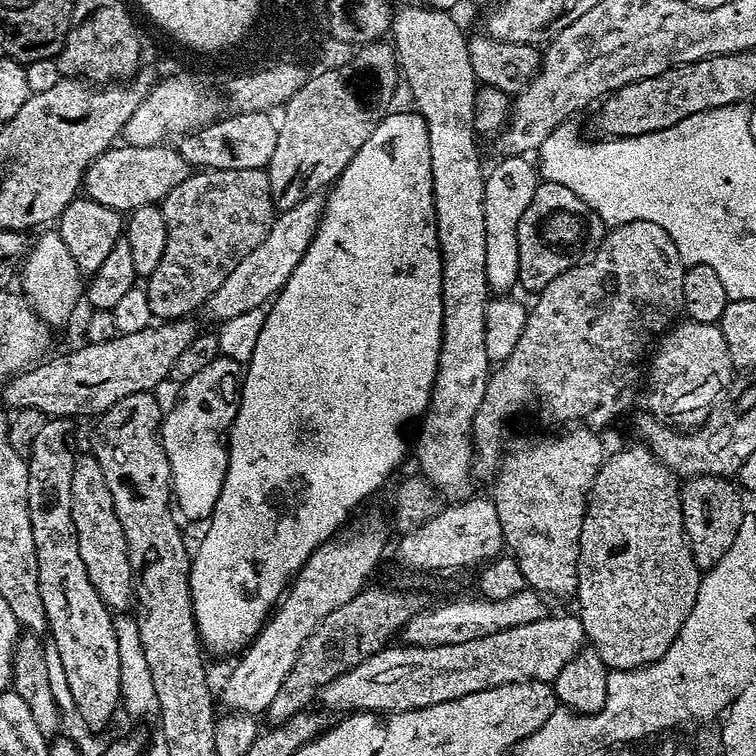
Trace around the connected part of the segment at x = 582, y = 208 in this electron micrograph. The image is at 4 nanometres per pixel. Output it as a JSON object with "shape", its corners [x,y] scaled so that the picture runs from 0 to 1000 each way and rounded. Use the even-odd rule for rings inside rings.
{"shape":[[[714,241],[706,251],[706,262],[685,294],[687,380],[700,381],[704,389],[713,389],[724,376],[733,373],[733,368],[738,368],[738,362],[754,357],[765,348],[779,332],[778,321],[792,324],[800,311],[802,298],[794,284],[775,272],[775,267],[770,267],[759,251],[738,246],[738,241]]]}

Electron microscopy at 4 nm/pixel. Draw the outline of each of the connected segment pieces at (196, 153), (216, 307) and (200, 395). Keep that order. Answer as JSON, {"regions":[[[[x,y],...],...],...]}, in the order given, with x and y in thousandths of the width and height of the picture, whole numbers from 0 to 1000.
{"regions":[[[[308,147],[298,159],[286,156],[270,168],[250,175],[235,188],[235,200],[243,212],[259,225],[287,222],[288,225],[336,225],[353,224],[366,192],[366,160],[358,159],[353,147],[339,149],[315,149]]],[[[415,258],[366,284],[352,315],[347,315],[347,320],[341,320],[341,325],[336,325],[336,331],[331,331],[310,357],[304,357],[304,368],[299,368],[299,373],[294,373],[294,378],[288,378],[286,388],[275,396],[272,413],[282,418],[283,425],[292,426],[327,411],[348,409],[365,388],[376,382],[384,362],[389,362],[389,352],[399,347],[399,336],[405,336],[407,321],[415,315],[427,278],[429,265]]],[[[298,474],[278,479],[267,495],[257,495],[257,500],[237,515],[233,536],[224,545],[221,541],[209,567],[209,581],[217,589],[217,599],[225,611],[231,671],[254,688],[274,689],[288,664],[302,620],[302,594],[294,586],[294,573],[312,550],[319,507],[316,480]]]]}

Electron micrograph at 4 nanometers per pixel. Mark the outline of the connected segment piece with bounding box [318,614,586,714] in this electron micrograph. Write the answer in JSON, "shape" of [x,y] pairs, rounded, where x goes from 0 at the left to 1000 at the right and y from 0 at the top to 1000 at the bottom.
{"shape":[[[722,812],[712,817],[712,823],[696,823],[690,828],[680,828],[664,833],[659,839],[643,839],[638,844],[627,844],[622,849],[601,849],[601,854],[515,854],[503,862],[493,862],[474,881],[464,884],[458,892],[442,897],[423,914],[421,926],[430,938],[450,937],[462,931],[462,938],[478,942],[545,942],[549,937],[574,934],[579,929],[595,929],[611,923],[616,918],[627,918],[632,913],[648,913],[653,907],[664,907],[687,899],[734,901],[735,894],[774,856],[775,843],[766,813],[730,815]]]}

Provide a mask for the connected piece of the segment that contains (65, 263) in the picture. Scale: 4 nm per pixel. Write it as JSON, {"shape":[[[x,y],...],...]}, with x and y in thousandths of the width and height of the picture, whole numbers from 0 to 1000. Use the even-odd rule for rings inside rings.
{"shape":[[[58,304],[48,319],[32,335],[32,343],[24,356],[25,385],[52,423],[65,431],[79,429],[95,418],[101,407],[101,396],[108,392],[108,361],[103,347],[87,331],[87,320],[82,320],[78,306]],[[69,306],[69,307],[63,307]]]}

